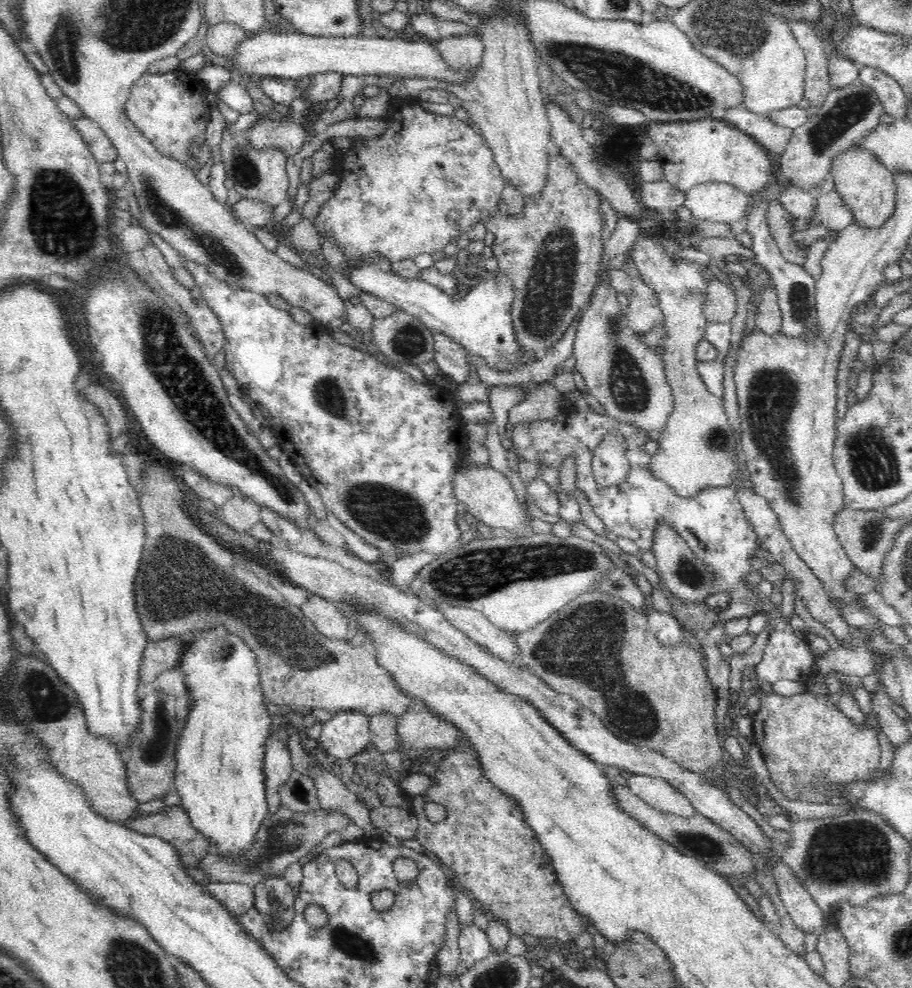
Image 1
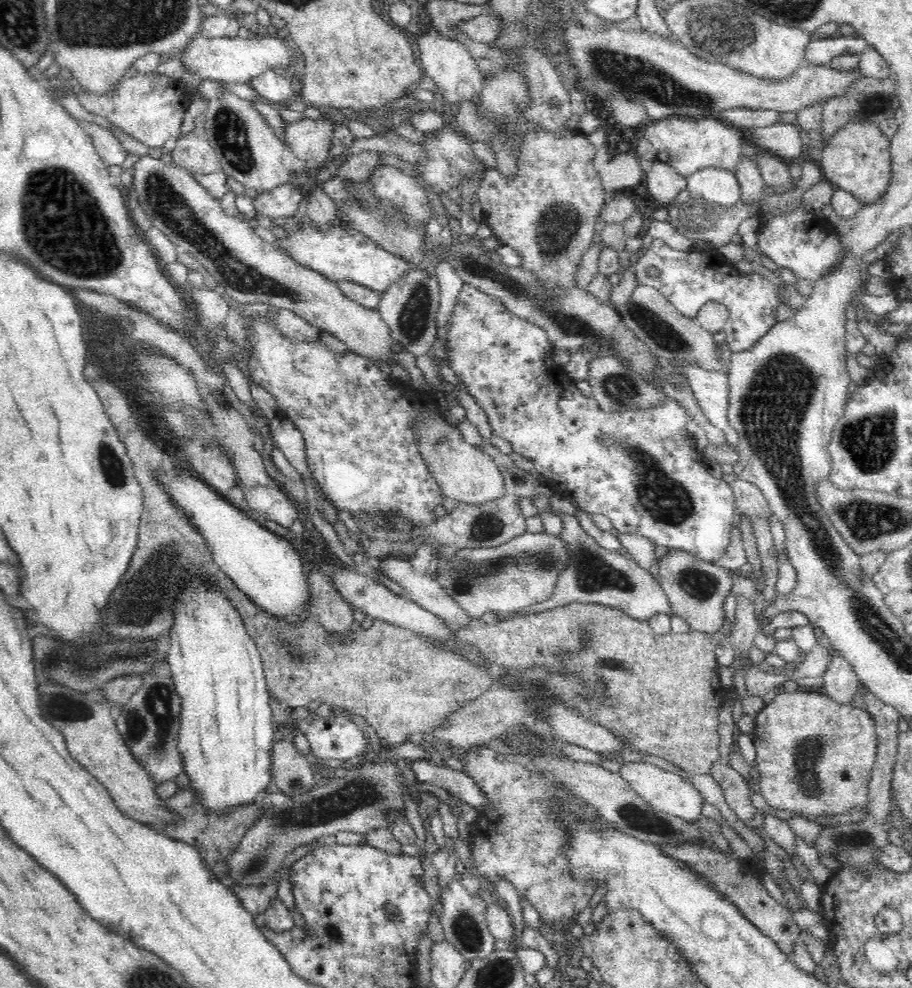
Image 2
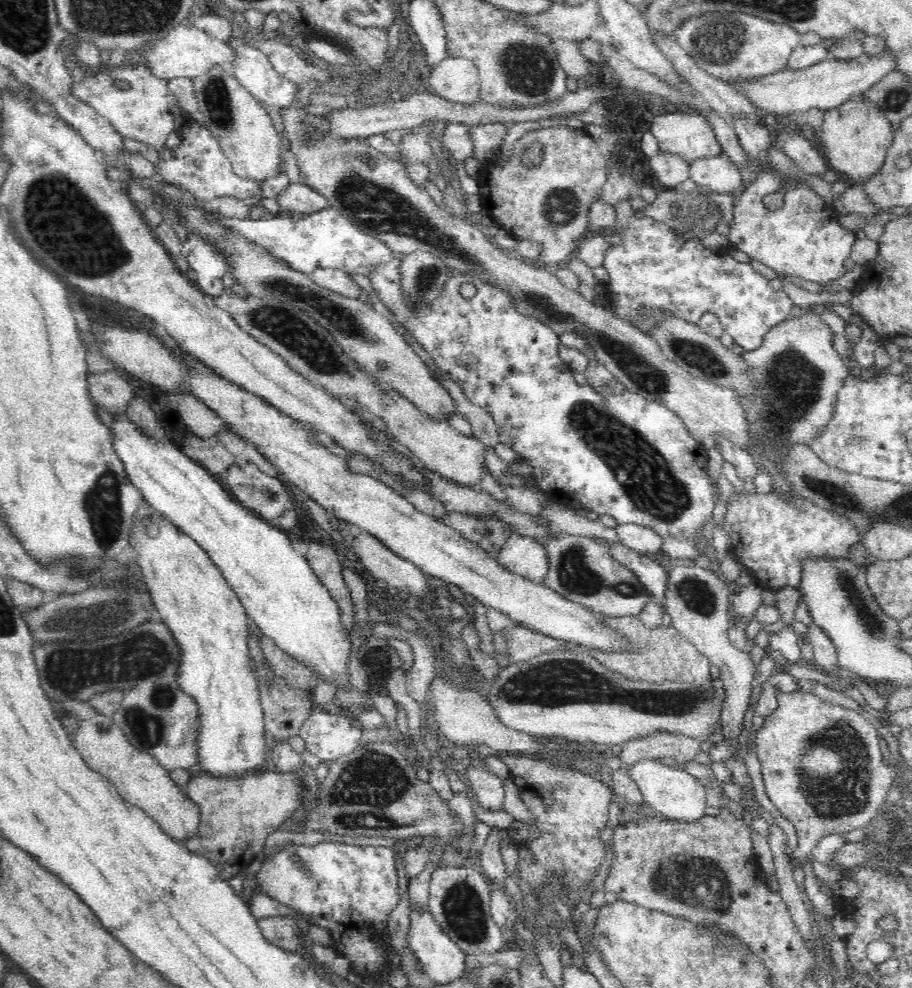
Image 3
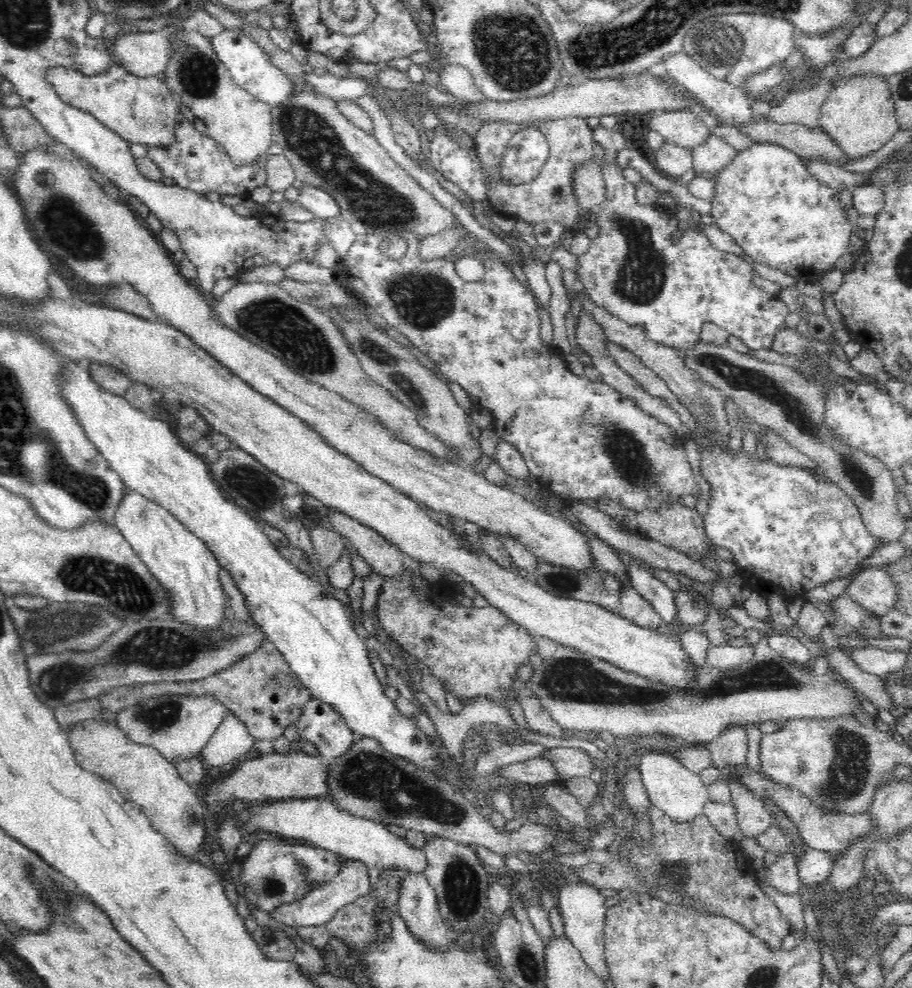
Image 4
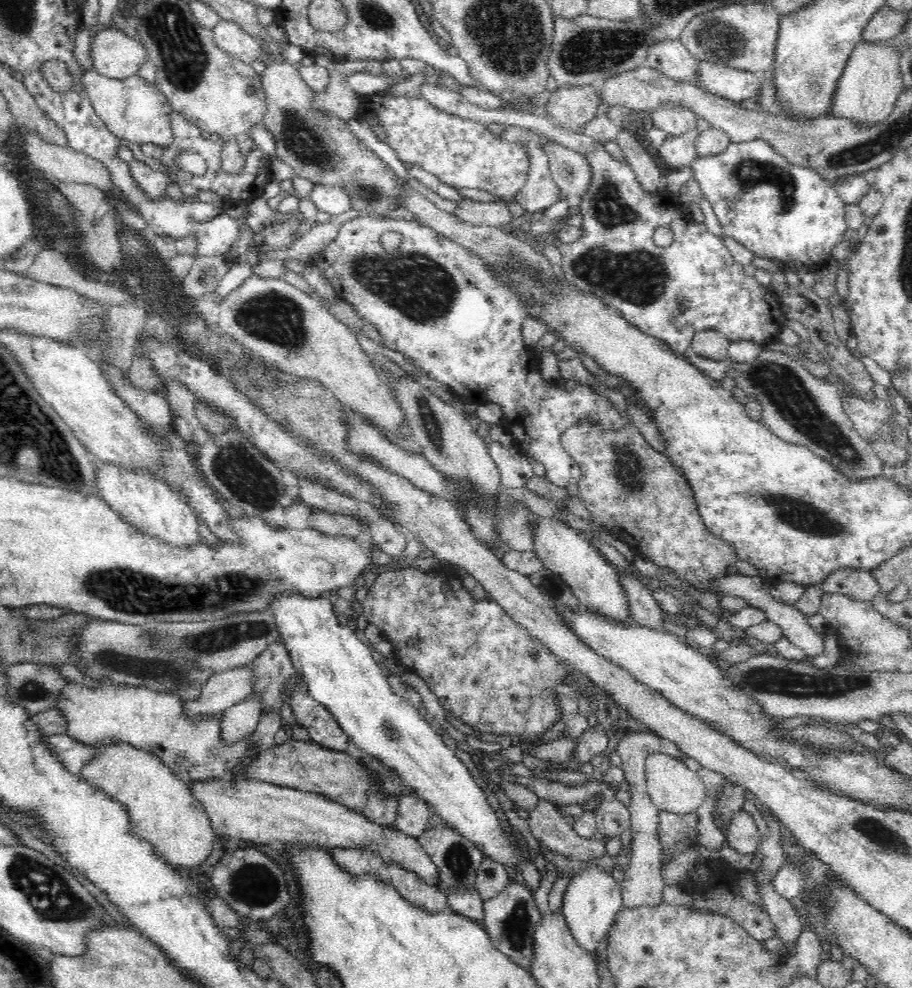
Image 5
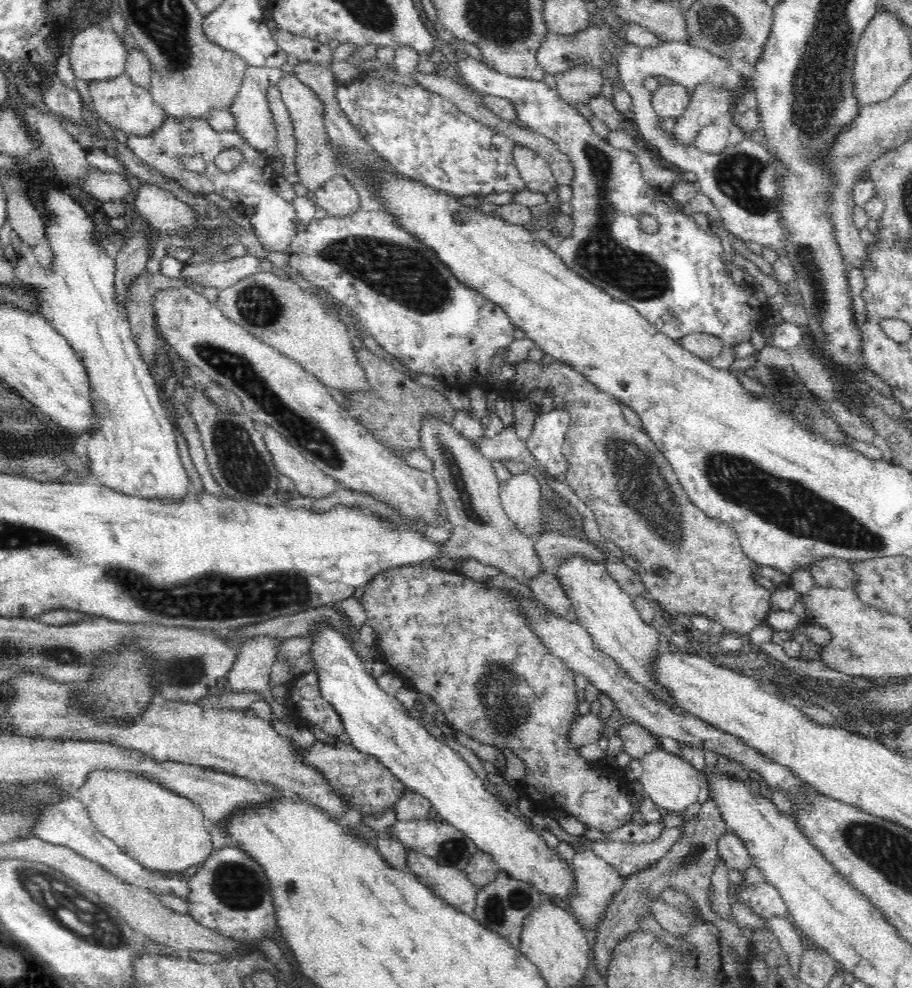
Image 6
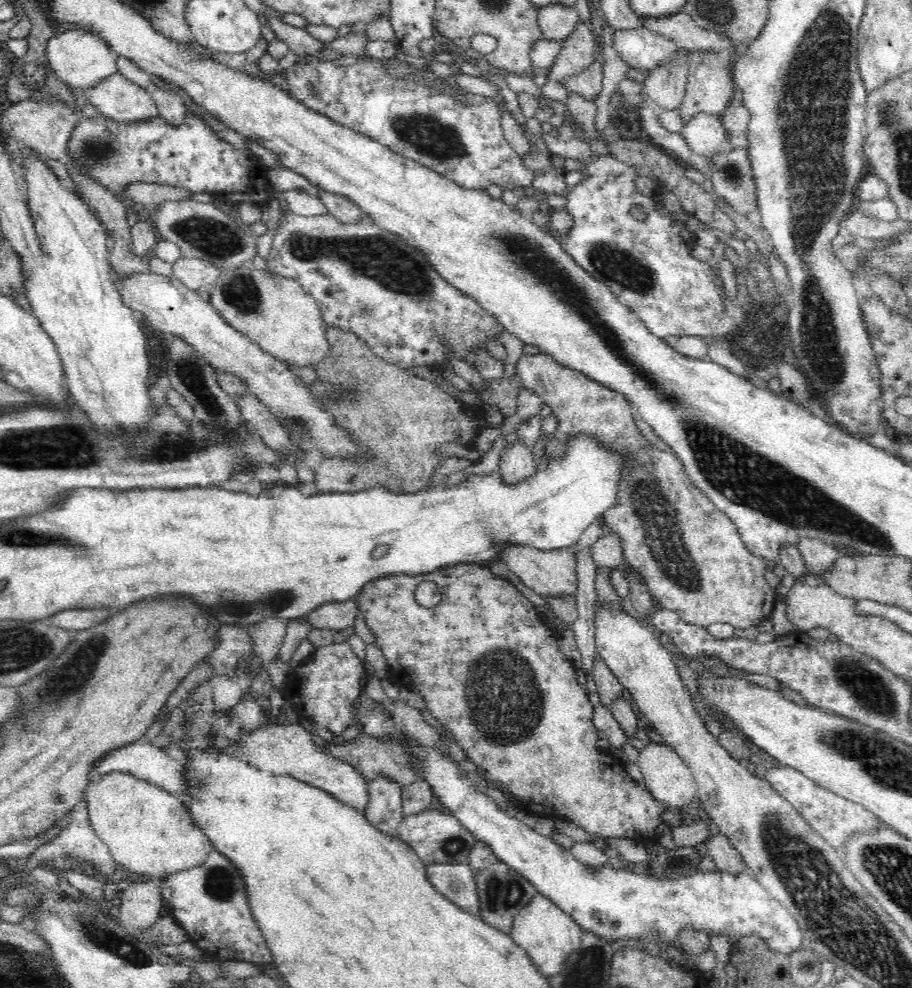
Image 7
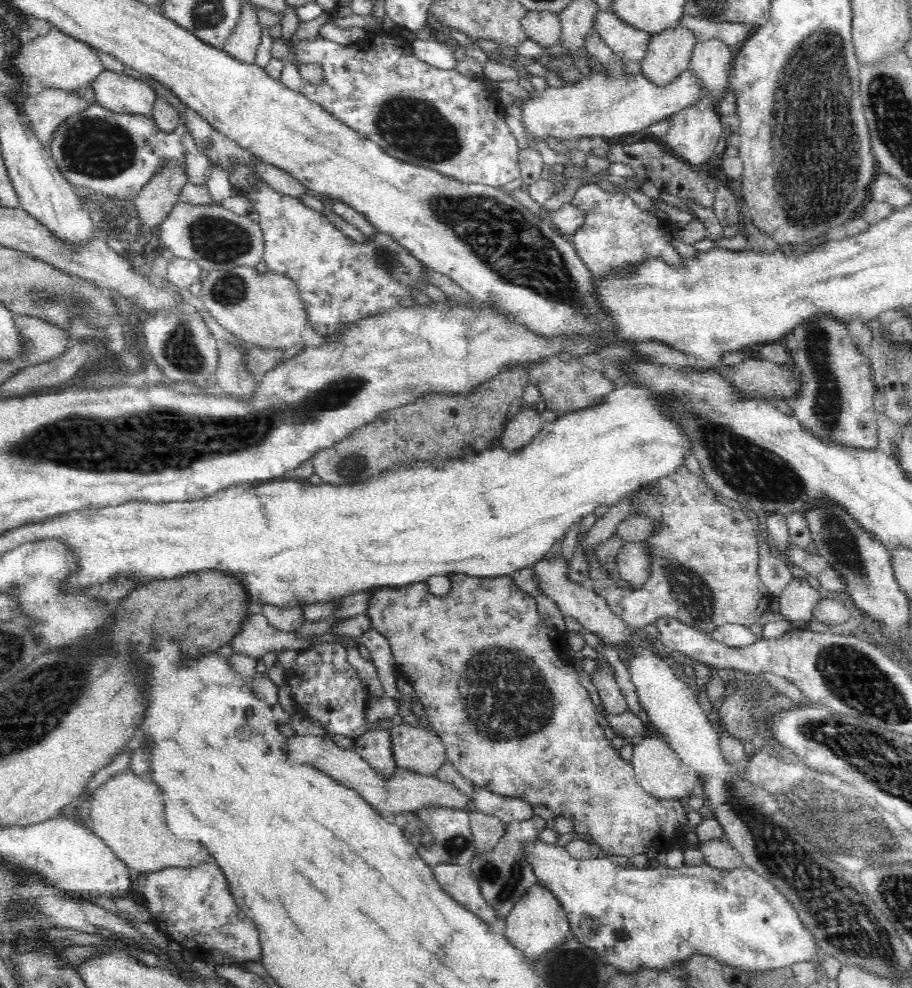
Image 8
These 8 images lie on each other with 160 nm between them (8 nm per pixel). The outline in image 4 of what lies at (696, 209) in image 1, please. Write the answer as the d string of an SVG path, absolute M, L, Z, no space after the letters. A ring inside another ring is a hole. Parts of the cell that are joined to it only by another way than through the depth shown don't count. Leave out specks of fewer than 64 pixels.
M712 135L704 142L695 146L693 152L694 172L708 172L716 175L732 162L738 151L719 136Z

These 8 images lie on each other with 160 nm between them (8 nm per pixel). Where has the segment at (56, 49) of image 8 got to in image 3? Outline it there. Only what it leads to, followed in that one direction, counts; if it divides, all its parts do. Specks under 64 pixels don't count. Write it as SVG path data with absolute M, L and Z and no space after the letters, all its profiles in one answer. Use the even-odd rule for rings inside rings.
M193 25L176 26L164 38L156 38L156 42L148 42L141 51L141 61L148 66L149 70L158 78L196 78L196 76L206 75L213 67L231 71L235 64L236 56L234 49L226 41L218 40L208 35L208 33L194 27ZM146 46L151 49L145 50Z

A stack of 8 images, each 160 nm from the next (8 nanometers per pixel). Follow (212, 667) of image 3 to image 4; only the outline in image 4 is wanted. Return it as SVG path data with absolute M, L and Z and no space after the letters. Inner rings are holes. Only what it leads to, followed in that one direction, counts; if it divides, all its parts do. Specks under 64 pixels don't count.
M126 487L115 526L130 543L154 578L169 592L171 618L197 630L218 628L226 620L226 594L220 583L220 563L206 543L190 533L186 526L164 507Z

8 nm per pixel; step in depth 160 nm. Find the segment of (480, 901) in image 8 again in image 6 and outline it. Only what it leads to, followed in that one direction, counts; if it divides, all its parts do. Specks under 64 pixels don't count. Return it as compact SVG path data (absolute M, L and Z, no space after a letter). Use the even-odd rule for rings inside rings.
M407 847L409 870L416 875L435 896L459 912L474 915L478 889L468 879L466 872L452 866L442 866L438 861Z

